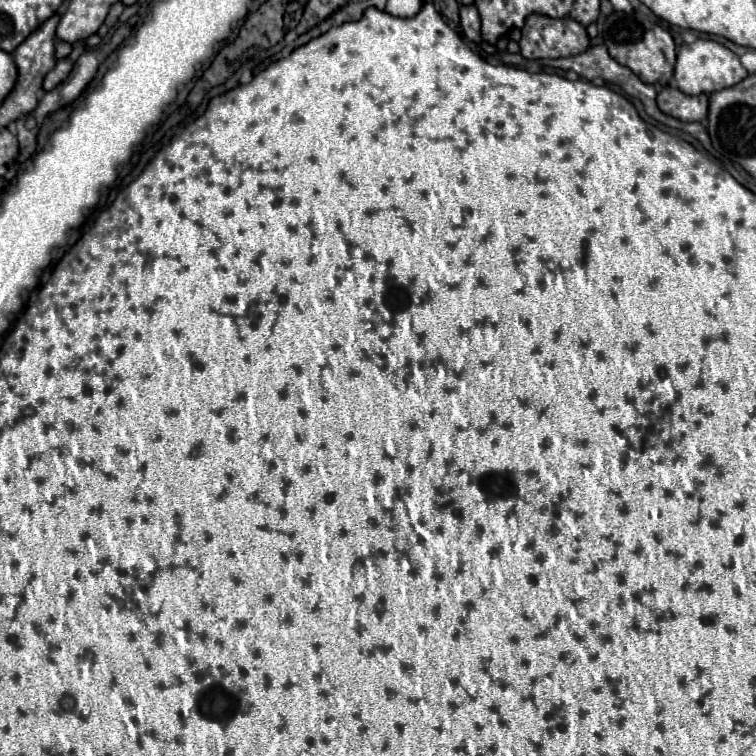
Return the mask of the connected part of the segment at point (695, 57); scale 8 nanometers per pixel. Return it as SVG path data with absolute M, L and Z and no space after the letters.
M698 38L692 44L682 44L676 56L676 66L674 66L674 80L678 88L684 94L712 94L720 88L728 88L744 80L748 72L740 64L740 58L728 50L726 46L714 42L714 40L704 40Z

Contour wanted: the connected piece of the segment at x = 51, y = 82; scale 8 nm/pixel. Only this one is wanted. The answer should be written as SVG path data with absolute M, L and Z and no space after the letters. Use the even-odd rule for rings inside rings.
M66 56L64 60L58 60L58 64L44 78L44 90L48 92L48 90L56 88L58 84L62 84L68 78L68 74L72 72L72 68L74 68L74 60L70 56Z

